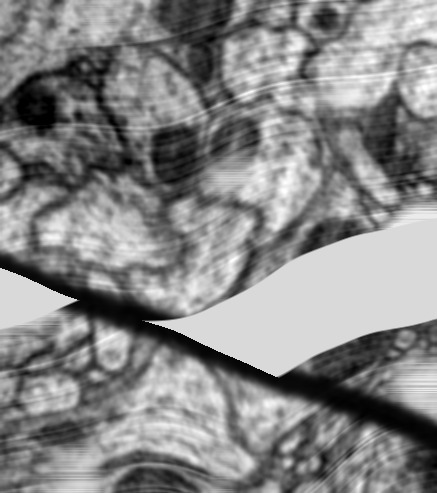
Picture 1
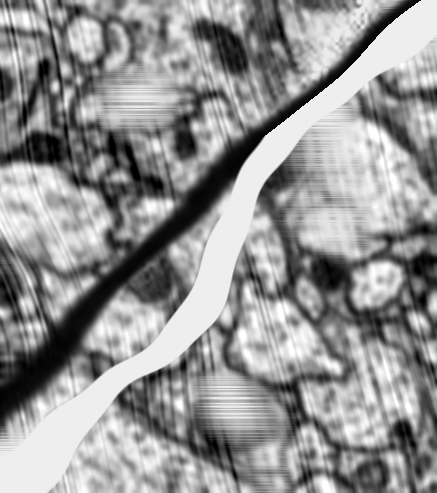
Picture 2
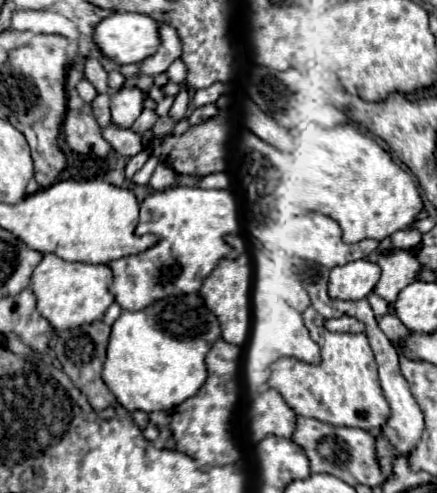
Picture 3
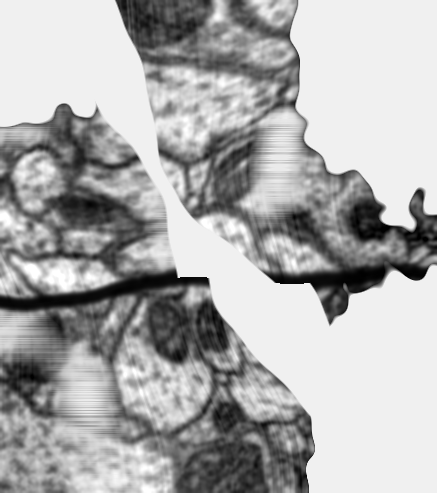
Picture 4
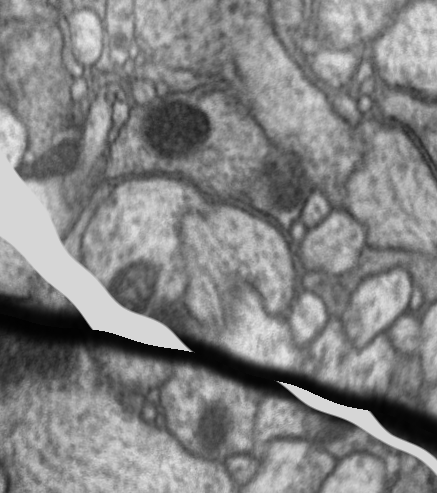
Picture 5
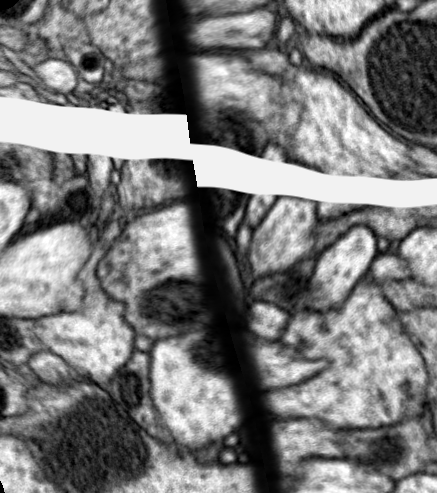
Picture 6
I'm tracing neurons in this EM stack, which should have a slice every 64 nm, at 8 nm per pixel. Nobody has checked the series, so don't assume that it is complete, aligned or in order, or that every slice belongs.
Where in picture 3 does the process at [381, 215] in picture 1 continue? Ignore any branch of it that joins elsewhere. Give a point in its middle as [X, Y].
[144, 123]

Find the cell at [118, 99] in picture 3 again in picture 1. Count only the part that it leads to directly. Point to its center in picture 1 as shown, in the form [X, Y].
[368, 172]

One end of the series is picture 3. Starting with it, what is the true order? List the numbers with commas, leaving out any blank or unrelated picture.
3, 2, 4, 6, 5, 1

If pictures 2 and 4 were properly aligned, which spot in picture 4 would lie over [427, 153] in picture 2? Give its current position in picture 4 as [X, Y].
[180, 49]

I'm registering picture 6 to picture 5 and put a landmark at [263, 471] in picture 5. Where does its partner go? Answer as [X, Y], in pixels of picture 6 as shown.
[294, 489]

